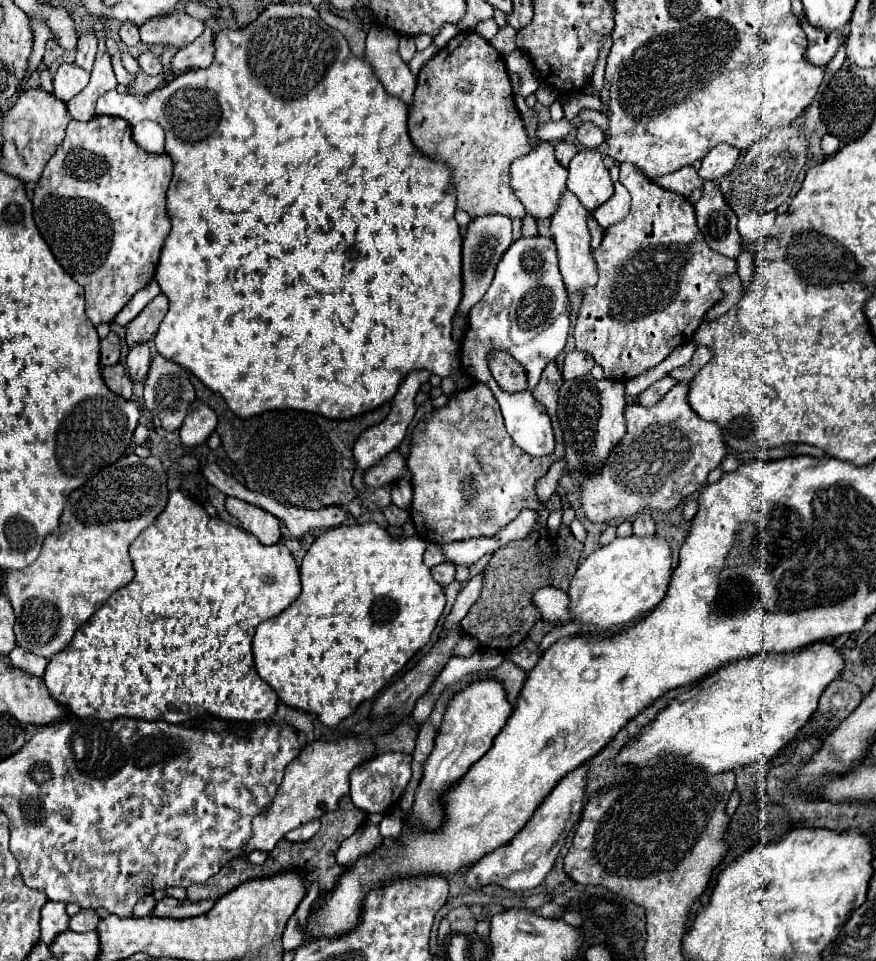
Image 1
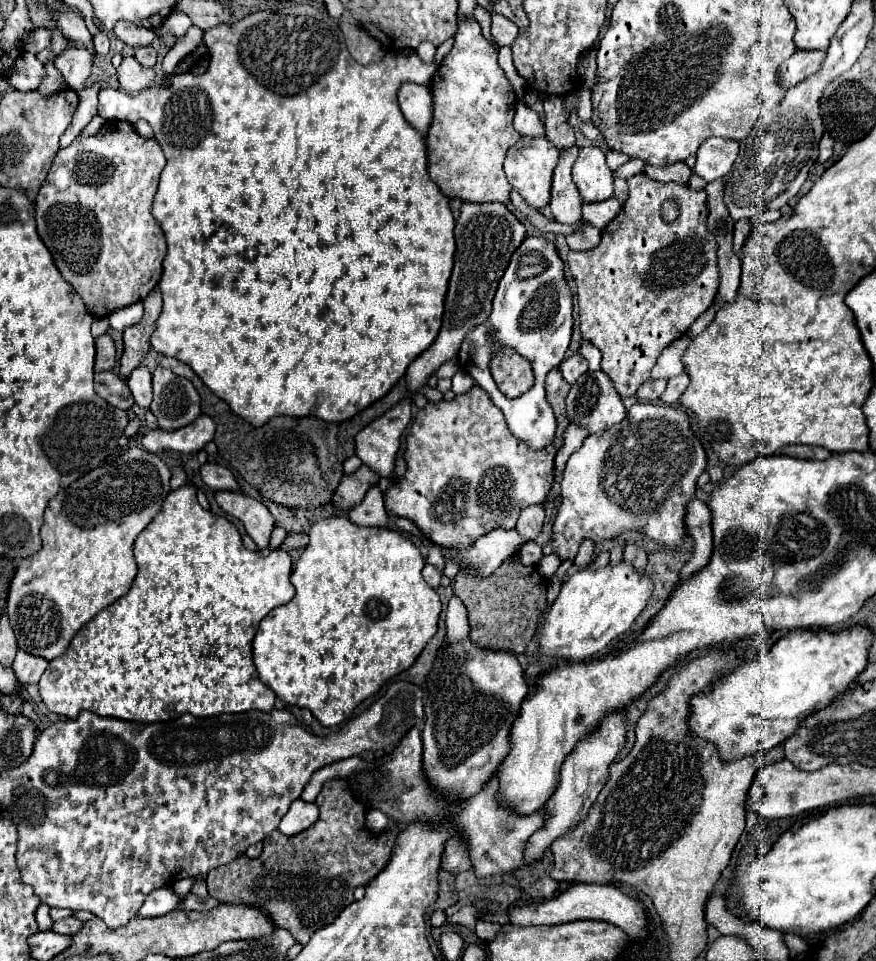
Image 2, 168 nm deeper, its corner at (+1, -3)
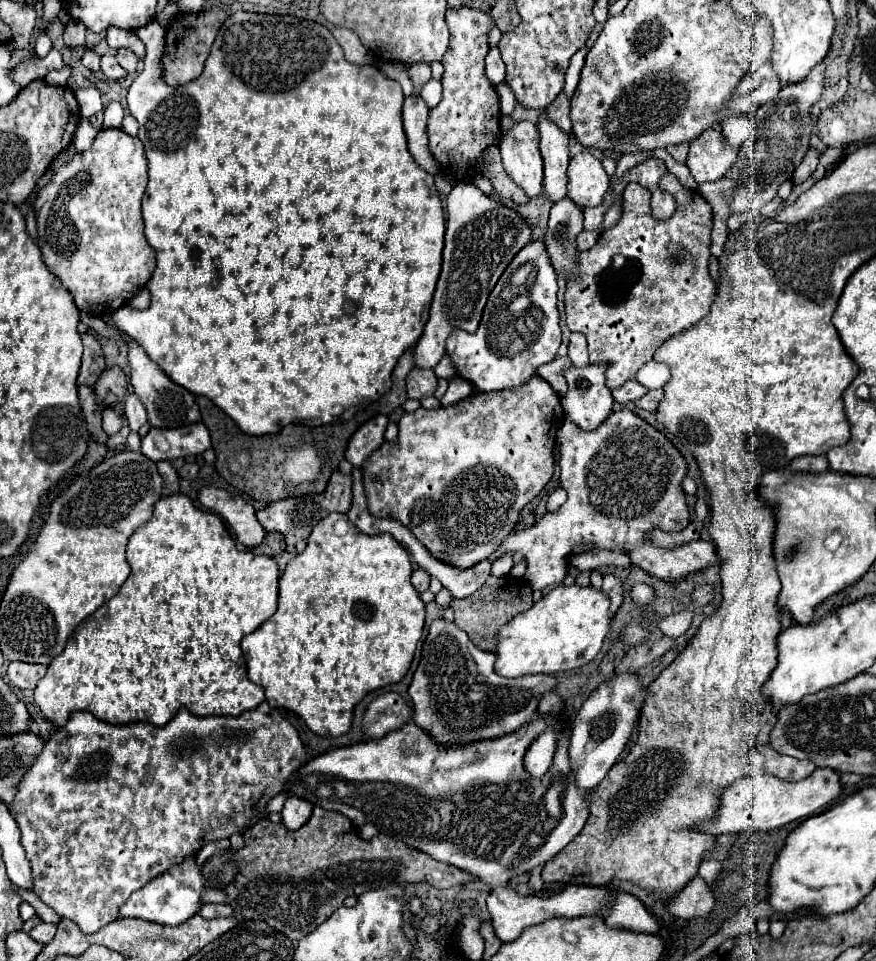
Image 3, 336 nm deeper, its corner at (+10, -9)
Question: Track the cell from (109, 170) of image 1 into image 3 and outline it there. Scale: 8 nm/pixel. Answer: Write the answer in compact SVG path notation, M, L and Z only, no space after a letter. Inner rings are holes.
M107 128L101 130L93 142L93 146L83 152L83 154L75 154L73 160L65 166L59 168L59 172L53 176L53 180L39 190L37 200L35 200L35 212L37 212L37 230L39 230L39 246L41 246L41 254L43 260L47 264L47 268L61 280L61 284L71 292L73 302L77 304L79 310L89 312L89 314L105 314L105 312L115 312L121 306L125 306L151 278L153 270L155 270L155 252L153 248L147 244L147 238L143 234L143 216L141 216L141 198L147 186L147 158L143 152L143 144L137 136L129 136L127 132L123 132L121 128Z

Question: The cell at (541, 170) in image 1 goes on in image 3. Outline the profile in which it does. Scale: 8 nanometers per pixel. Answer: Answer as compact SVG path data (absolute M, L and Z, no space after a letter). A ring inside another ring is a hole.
M515 122L501 134L501 156L505 172L525 190L529 198L541 192L543 162L537 142L537 126L533 122Z

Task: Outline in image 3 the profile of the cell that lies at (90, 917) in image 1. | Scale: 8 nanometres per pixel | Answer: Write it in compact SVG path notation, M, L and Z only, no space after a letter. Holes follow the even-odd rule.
M41 922L41 924L37 924L37 926L33 926L33 928L29 930L29 936L31 936L35 942L39 942L39 944L49 944L49 942L53 940L55 930L57 930L55 924Z

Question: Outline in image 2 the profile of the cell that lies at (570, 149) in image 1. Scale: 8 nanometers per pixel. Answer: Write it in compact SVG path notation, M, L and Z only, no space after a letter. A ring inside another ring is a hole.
M548 96L544 100L544 126L546 126L546 138L558 148L558 150L570 150L574 146L574 130L568 126L568 112L562 106L560 96Z

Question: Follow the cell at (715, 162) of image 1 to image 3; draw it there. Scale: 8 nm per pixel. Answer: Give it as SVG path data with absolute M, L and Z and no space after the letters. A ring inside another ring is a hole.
M705 130L699 138L691 142L687 168L697 184L713 182L725 176L737 158L737 150L725 146L719 130Z

